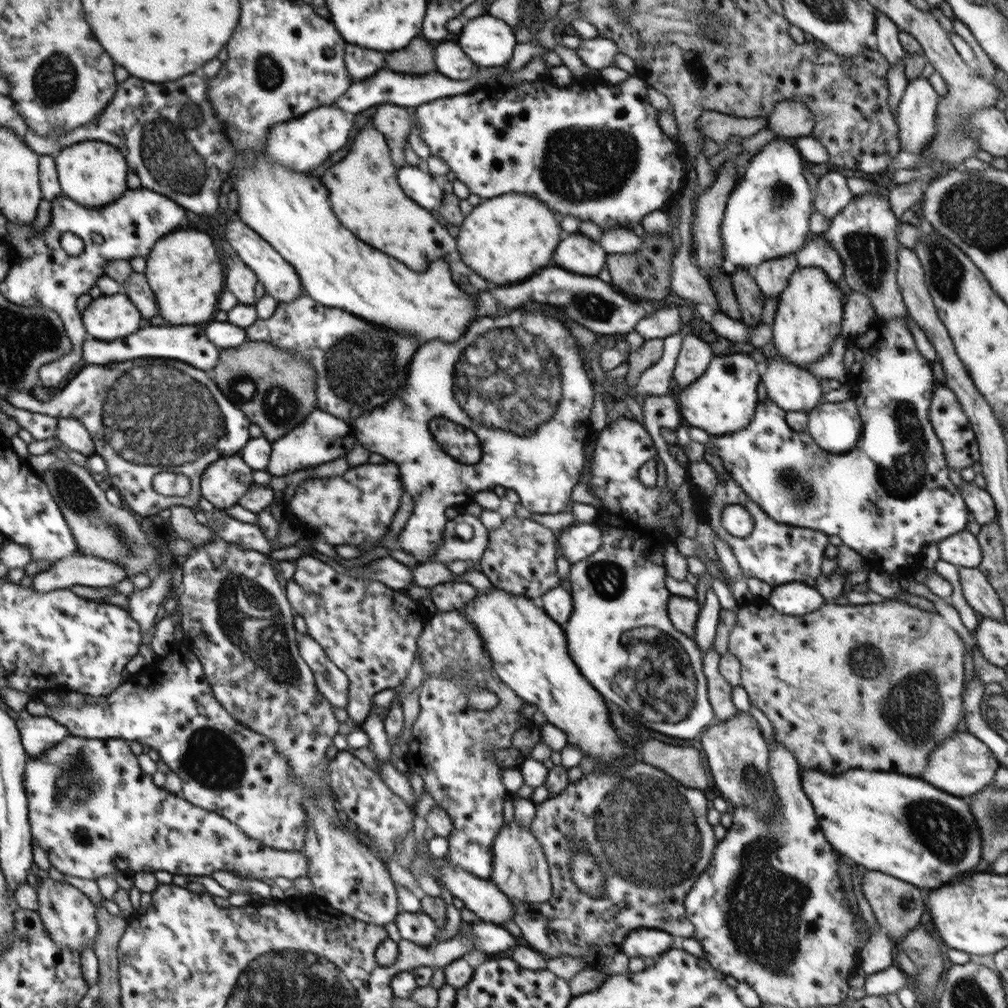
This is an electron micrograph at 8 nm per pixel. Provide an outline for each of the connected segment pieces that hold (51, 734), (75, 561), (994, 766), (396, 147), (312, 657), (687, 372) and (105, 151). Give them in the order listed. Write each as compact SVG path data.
M26 711L20 713L16 722L22 731L24 748L34 760L53 744L64 741L70 734L67 727L55 719L48 716L32 716Z
M77 553L69 554L66 558L57 560L48 570L36 573L31 587L38 592L68 589L74 584L99 589L112 587L125 578L126 569L116 564L116 561Z
M954 731L946 737L927 758L927 765L920 774L922 780L957 797L976 794L993 782L996 771L1001 767L995 754L976 735L967 731Z
M390 103L377 105L373 125L385 136L394 166L398 169L406 167L403 151L414 127L406 107Z
M300 634L297 645L315 678L320 696L324 696L333 707L346 709L349 701L349 680L346 674L335 666L310 635Z
M693 332L682 339L672 374L681 390L688 387L688 384L692 384L694 380L698 380L712 360L712 350L710 344L704 342L705 338Z
M80 142L62 150L56 156L55 164L62 195L88 208L113 204L124 194L124 190L129 188L126 181L130 170L126 162L126 156L122 156L114 146L108 146L104 142Z

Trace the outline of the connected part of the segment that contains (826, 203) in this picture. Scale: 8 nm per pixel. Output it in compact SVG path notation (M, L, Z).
M829 171L818 181L818 188L813 197L813 208L831 221L853 196L848 189L847 178L837 171Z

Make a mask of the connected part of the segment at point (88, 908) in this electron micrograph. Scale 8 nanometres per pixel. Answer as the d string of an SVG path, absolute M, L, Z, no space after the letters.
M45 877L39 882L37 896L38 904L40 904L40 909L38 909L40 920L44 923L52 942L56 942L56 946L68 948L70 952L78 952L78 954L81 954L84 946L94 948L94 942L99 937L100 930L98 914L94 904L84 892L66 884L65 881L57 882Z

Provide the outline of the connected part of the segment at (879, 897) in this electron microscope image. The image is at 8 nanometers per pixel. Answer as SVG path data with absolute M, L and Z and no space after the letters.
M866 870L862 878L862 892L864 892L864 897L872 907L881 929L893 940L896 946L922 920L922 915L925 912L925 901L922 900L920 887L910 885L879 871Z

